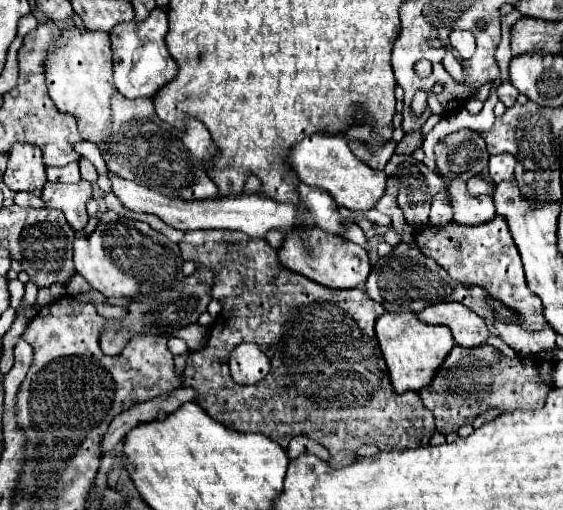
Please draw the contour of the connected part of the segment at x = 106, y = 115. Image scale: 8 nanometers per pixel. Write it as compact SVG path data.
M79 28L63 30L57 40L51 42L49 54L45 58L45 76L47 76L47 88L49 96L53 98L55 106L63 114L71 114L77 118L81 138L95 142L101 150L101 156L111 172L125 180L133 180L137 184L149 186L151 190L157 190L165 196L183 198L183 200L199 200L199 198L217 198L217 186L207 176L205 160L211 160L217 154L217 148L211 140L209 130L199 120L187 120L187 132L181 132L167 122L159 120L153 108L153 100L139 98L139 100L127 100L121 96L113 84L111 78L111 42L107 32L89 32Z

